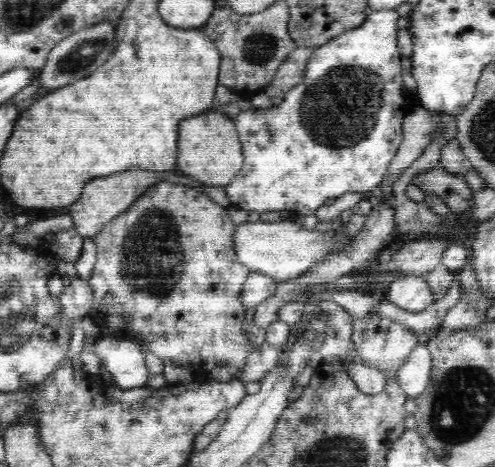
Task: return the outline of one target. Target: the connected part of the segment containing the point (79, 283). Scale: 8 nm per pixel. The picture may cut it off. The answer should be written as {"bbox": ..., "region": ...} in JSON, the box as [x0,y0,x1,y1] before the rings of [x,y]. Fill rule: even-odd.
{"bbox":[59,278,96,328],"region":[[[76,278],[67,280],[66,288],[59,298],[65,308],[65,318],[69,318],[75,328],[90,313],[96,295],[88,280]]]}

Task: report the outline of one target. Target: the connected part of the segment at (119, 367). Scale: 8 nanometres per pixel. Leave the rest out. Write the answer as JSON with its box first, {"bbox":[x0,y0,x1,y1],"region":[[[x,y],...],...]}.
{"bbox":[95,333,152,388],"region":[[[103,333],[98,338],[95,353],[120,388],[142,387],[152,376],[146,366],[146,351],[134,338],[117,340]]]}

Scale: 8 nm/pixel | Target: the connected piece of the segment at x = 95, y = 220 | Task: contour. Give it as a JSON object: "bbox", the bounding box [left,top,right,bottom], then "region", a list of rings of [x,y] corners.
{"bbox":[69,166,180,238],"region":[[[134,166],[134,168],[126,168],[122,172],[114,172],[110,176],[100,176],[100,178],[90,180],[84,186],[82,196],[69,207],[69,213],[76,222],[78,235],[83,238],[96,238],[109,220],[112,220],[114,216],[118,216],[120,212],[124,212],[130,204],[140,198],[150,187],[161,182],[176,182],[178,175],[180,174],[175,168],[158,172],[158,170]]]}

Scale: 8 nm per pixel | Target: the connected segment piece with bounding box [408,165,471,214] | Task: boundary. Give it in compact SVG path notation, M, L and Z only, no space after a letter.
M441 165L430 166L412 174L408 184L418 186L426 195L435 194L447 204L453 214L462 212L470 200L471 189L464 175L454 174Z

